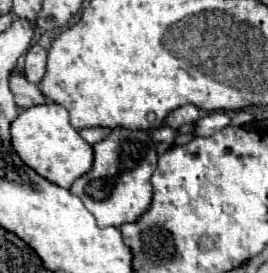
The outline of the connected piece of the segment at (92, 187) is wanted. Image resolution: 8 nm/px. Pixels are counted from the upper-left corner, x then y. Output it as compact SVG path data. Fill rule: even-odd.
M112 129L104 141L92 145L94 165L92 169L78 177L70 191L84 201L88 211L96 217L100 227L120 227L122 223L136 221L152 201L150 177L156 169L158 153L148 131L140 129Z

